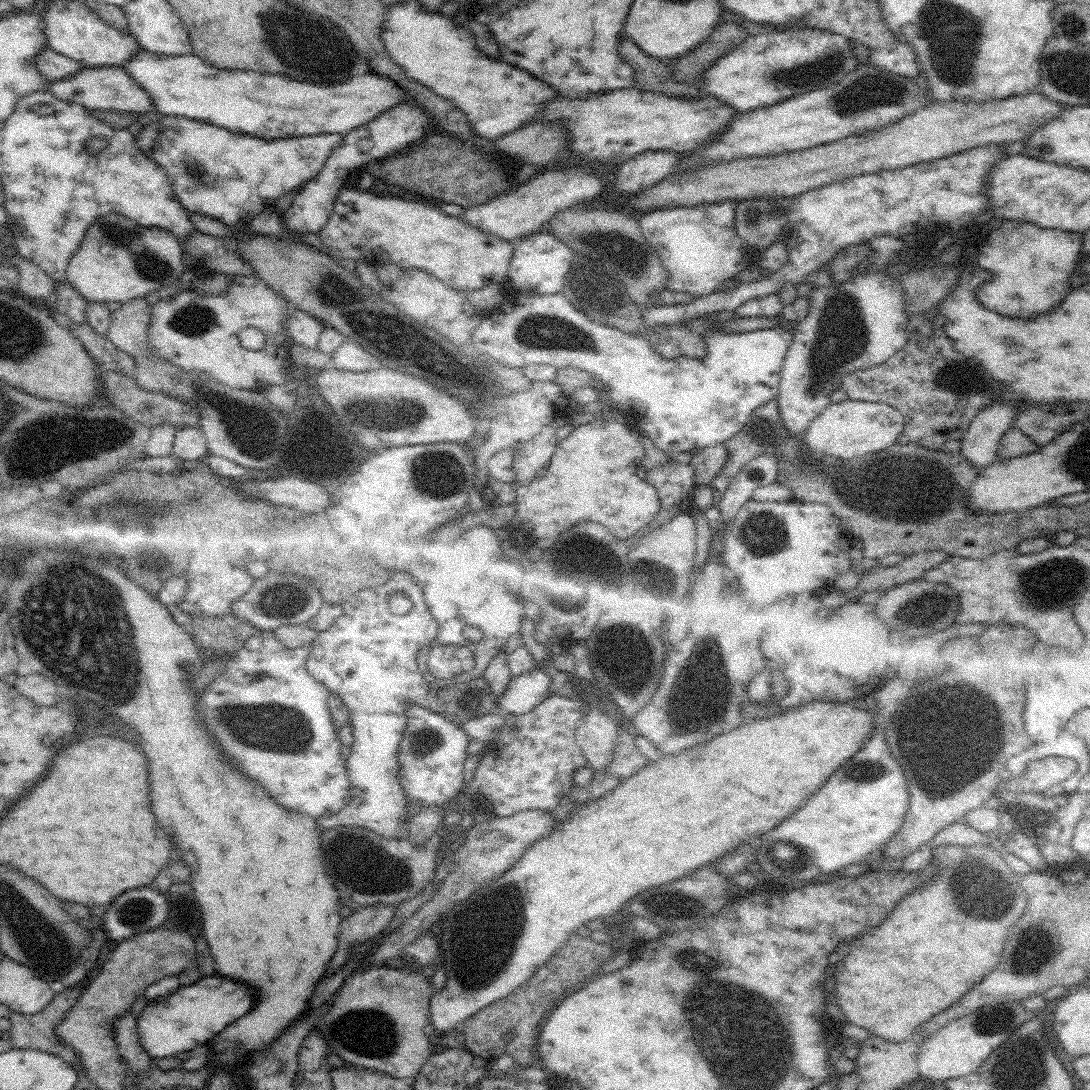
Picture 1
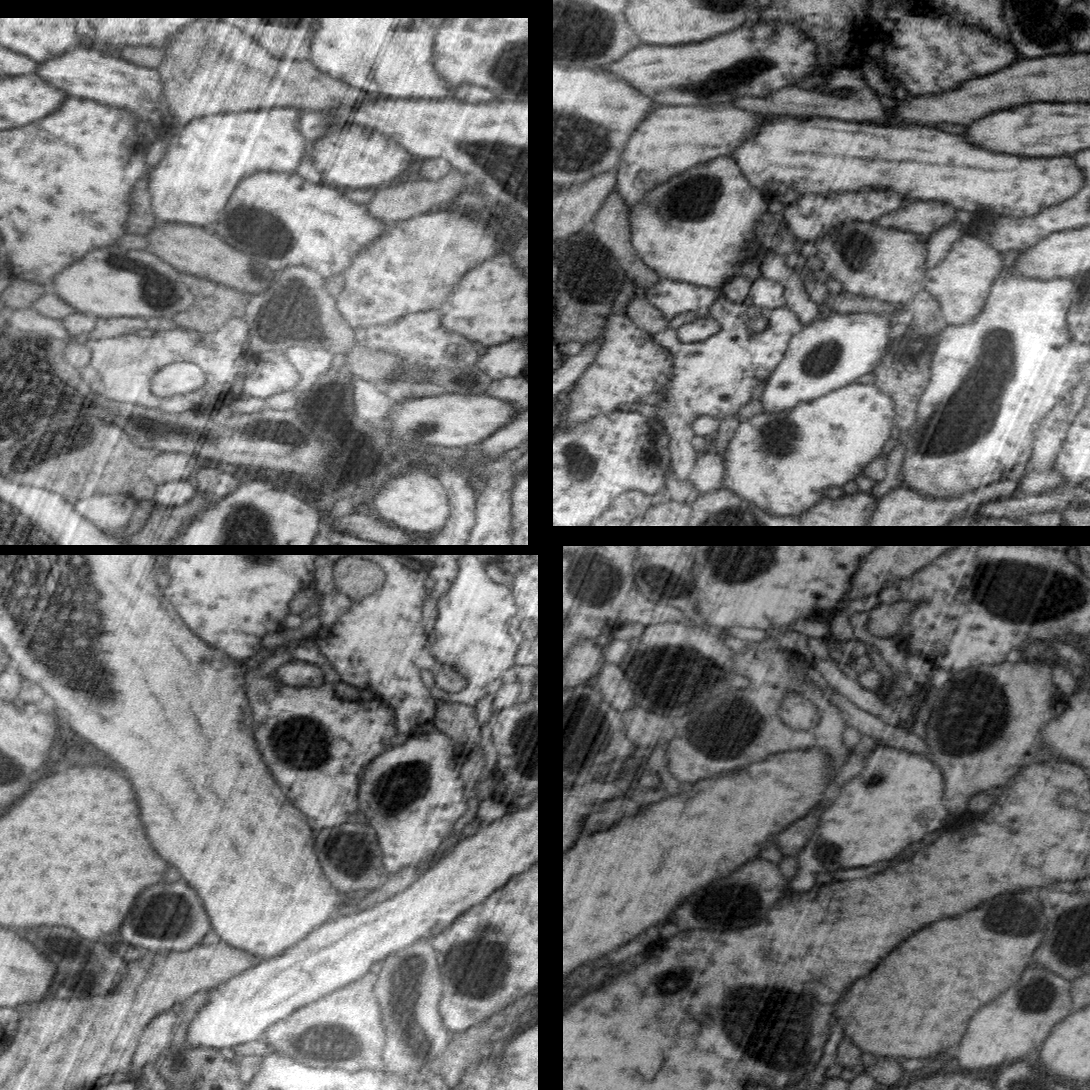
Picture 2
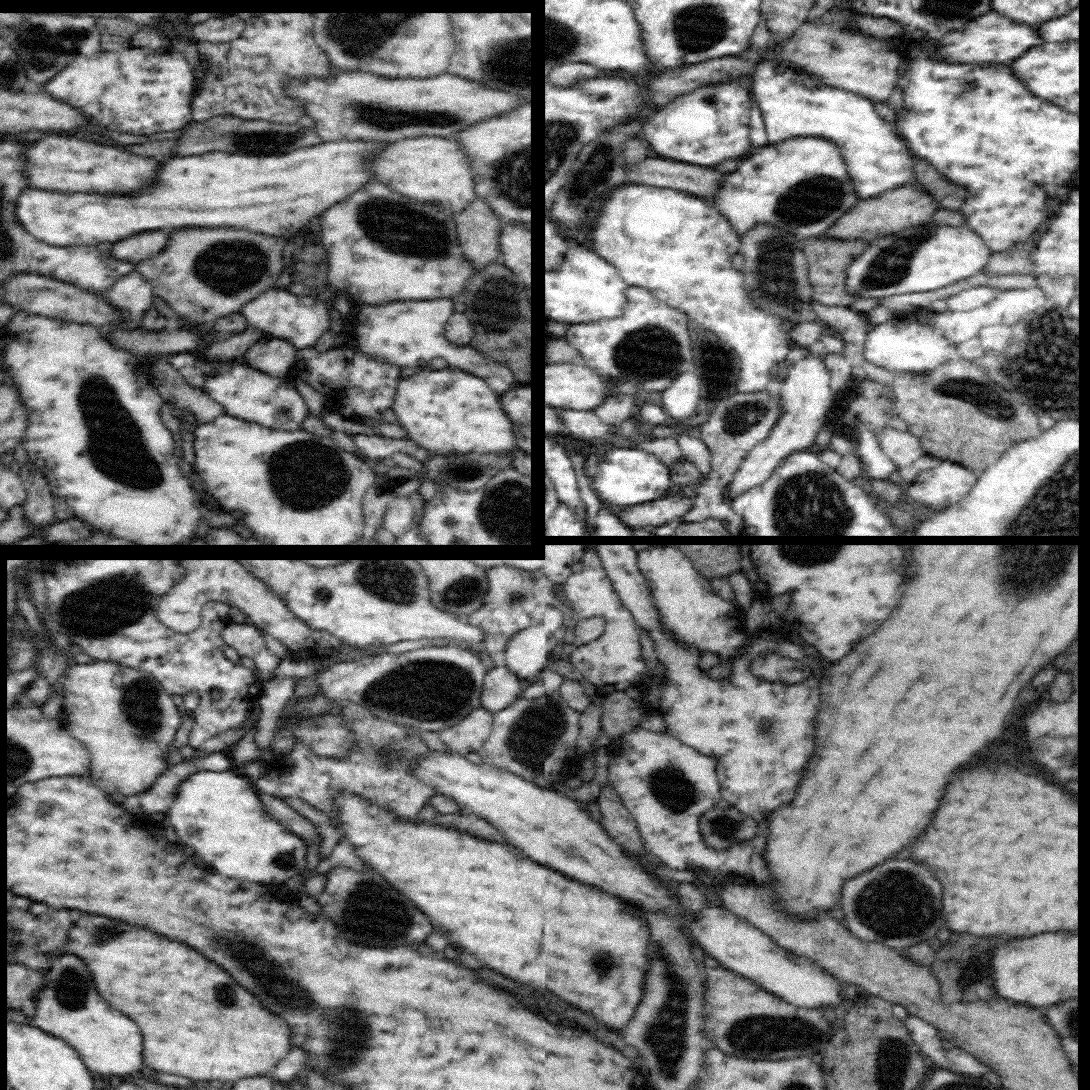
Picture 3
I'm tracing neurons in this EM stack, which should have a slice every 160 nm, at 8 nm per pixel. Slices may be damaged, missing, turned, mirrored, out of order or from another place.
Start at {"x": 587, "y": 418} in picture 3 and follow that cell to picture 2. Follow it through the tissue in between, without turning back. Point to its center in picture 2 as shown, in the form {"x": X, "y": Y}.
{"x": 509, "y": 437}

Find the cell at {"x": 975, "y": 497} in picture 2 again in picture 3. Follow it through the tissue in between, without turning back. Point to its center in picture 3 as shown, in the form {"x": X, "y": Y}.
{"x": 211, "y": 574}

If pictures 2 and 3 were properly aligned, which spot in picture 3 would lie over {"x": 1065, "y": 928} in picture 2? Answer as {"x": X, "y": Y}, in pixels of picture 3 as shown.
{"x": 48, "y": 941}

